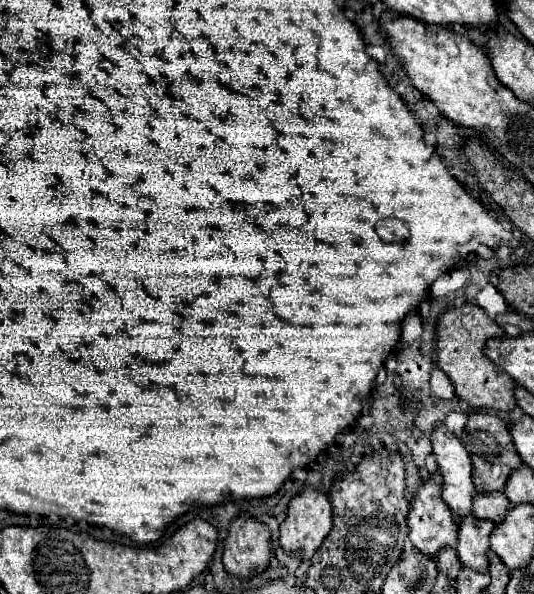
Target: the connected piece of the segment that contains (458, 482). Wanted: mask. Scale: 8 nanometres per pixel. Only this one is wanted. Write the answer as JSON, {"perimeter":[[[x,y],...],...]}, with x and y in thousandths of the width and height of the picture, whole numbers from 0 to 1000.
{"perimeter":[[[818,712],[807,746],[830,800],[830,843],[856,870],[867,874],[882,867],[882,840],[893,833],[882,766],[830,712]]]}

